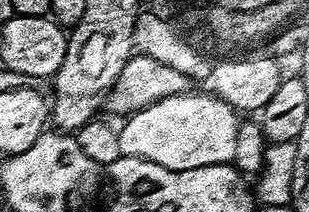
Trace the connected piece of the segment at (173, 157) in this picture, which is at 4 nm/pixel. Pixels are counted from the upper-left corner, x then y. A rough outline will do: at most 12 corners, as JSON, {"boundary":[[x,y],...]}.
{"boundary":[[170,95],[118,128],[123,156],[201,169],[231,163],[237,111]]}

